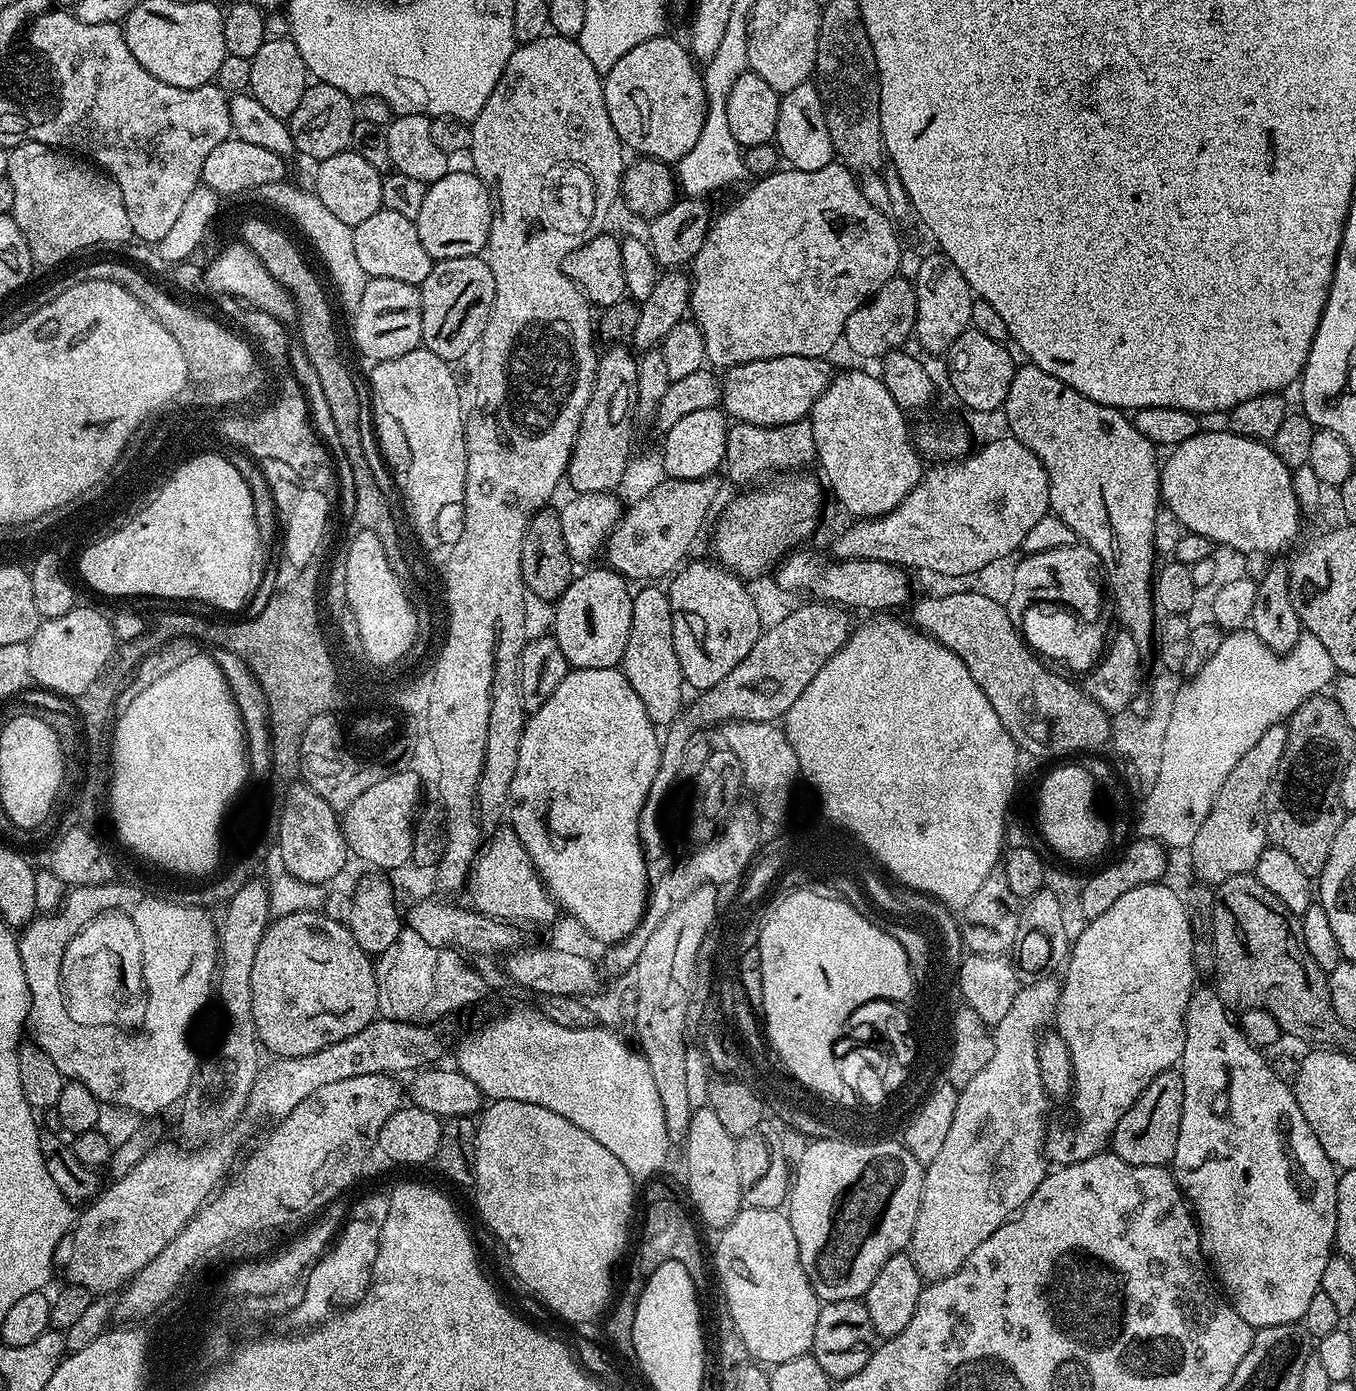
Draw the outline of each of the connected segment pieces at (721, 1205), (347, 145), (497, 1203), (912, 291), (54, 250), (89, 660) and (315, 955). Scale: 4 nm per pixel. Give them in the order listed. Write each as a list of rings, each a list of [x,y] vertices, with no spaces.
[[[710,1107],[697,1108],[692,1113],[689,1132],[682,1143],[684,1164],[688,1167],[688,1196],[695,1215],[715,1230],[723,1230],[739,1214],[742,1207],[742,1190],[738,1186],[736,1140],[722,1126],[718,1114]]]
[[[309,83],[308,89],[302,94],[302,102],[298,102],[298,110],[294,110],[294,114],[286,121],[292,141],[296,144],[296,152],[309,156],[312,162],[319,162],[334,158],[334,154],[349,151],[358,132],[356,112],[352,109],[352,104],[353,97],[347,96],[342,90],[334,90],[334,86]]]
[[[517,1100],[491,1101],[491,1103],[479,1113],[478,1123],[476,1124],[476,1174],[474,1177],[474,1189],[475,1188],[476,1198],[474,1198],[474,1204],[479,1209],[484,1210],[484,1214],[480,1220],[483,1221],[485,1225],[488,1225],[489,1230],[500,1239],[501,1246],[508,1251],[508,1264],[512,1267],[513,1274],[521,1280],[519,1283],[523,1285],[527,1291],[532,1292],[537,1299],[542,1299],[545,1304],[552,1304],[552,1308],[556,1308],[556,1312],[564,1312],[564,1316],[572,1316],[572,1320],[584,1320],[584,1316],[592,1316],[592,1312],[599,1310],[600,1304],[604,1304],[606,1297],[608,1297],[608,1268],[612,1268],[612,1263],[616,1260],[616,1252],[620,1252],[620,1247],[624,1245],[624,1220],[633,1220],[634,1218],[634,1210],[632,1210],[632,1207],[636,1204],[636,1188],[638,1188],[638,1184],[637,1181],[632,1179],[632,1175],[626,1170],[626,1166],[622,1166],[622,1162],[618,1162],[618,1158],[614,1158],[614,1154],[610,1154],[610,1150],[606,1150],[606,1146],[602,1146],[602,1142],[598,1142],[598,1138],[590,1138],[590,1134],[586,1134],[586,1130],[578,1130],[578,1126],[574,1126],[574,1122],[562,1118],[562,1114],[554,1114],[554,1110],[546,1110],[546,1106],[538,1106],[534,1102],[518,1102]]]
[[[893,278],[873,292],[870,299],[854,308],[850,318],[844,324],[843,343],[848,343],[852,352],[860,356],[877,356],[883,358],[890,352],[895,352],[909,335],[913,335],[916,326],[916,289],[913,281]]]
[[[29,140],[17,144],[8,156],[7,179],[10,186],[14,186],[14,206],[10,215],[14,222],[18,222],[18,230],[22,230],[22,238],[26,238],[26,246],[39,267],[41,264],[44,268],[52,268],[55,264],[70,259],[75,252],[92,248],[95,244],[124,244],[133,239],[130,218],[126,214],[126,202],[122,202],[122,190],[107,172],[67,151]]]
[[[77,606],[70,610],[70,614],[62,614],[62,618],[41,619],[36,633],[27,643],[32,680],[69,698],[81,696],[86,686],[98,678],[117,643],[111,619],[96,608]]]
[[[298,911],[290,915],[284,915],[273,919],[267,930],[263,934],[261,942],[258,944],[257,957],[254,958],[253,969],[250,976],[251,992],[251,1013],[254,1014],[254,1022],[257,1039],[272,1052],[271,1055],[279,1058],[306,1056],[312,1054],[330,1044],[334,1044],[342,1039],[346,1039],[364,1030],[375,1018],[378,1011],[377,1000],[377,980],[375,965],[369,956],[362,950],[358,942],[355,941],[351,931],[343,921],[336,921],[328,916],[322,915],[321,911]]]

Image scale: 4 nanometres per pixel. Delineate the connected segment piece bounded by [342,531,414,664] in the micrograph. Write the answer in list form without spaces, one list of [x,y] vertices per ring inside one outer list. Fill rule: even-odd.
[[[354,531],[348,540],[348,549],[342,558],[343,566],[348,569],[348,593],[351,605],[359,613],[361,646],[368,647],[375,664],[379,661],[396,660],[408,645],[412,644],[414,635],[414,617],[409,611],[408,600],[400,592],[400,584],[392,577],[388,564],[384,563],[382,545],[376,544],[376,536],[358,536]]]

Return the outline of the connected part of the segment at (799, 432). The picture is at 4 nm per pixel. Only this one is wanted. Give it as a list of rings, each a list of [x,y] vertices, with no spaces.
[[[747,422],[733,423],[727,432],[724,450],[724,471],[736,484],[751,485],[754,479],[770,472],[791,473],[800,470],[803,464],[816,460],[816,447],[812,425],[808,422],[760,426]]]

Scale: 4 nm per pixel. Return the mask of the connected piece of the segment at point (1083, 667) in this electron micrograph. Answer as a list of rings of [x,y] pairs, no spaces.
[[[1010,584],[1008,592],[1004,605],[1010,614],[1010,620],[1016,623],[1017,629],[1029,647],[1043,659],[1056,660],[1081,674],[1089,671],[1099,661],[1108,638],[1106,626],[1102,623],[1104,616],[1102,594],[1096,597],[1096,612],[1092,612],[1092,616],[1085,617],[1080,608],[1072,608],[1072,604],[1064,604],[1064,600],[1048,600],[1048,596],[1032,596],[1032,588],[1020,588],[1020,584]]]

